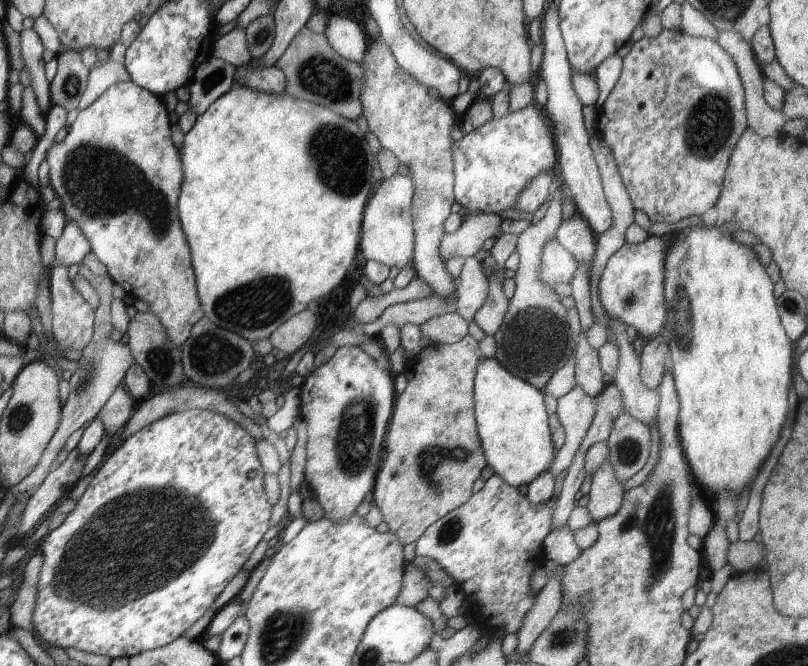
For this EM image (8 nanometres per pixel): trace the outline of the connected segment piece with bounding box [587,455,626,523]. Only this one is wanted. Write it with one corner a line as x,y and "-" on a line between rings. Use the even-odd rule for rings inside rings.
609,455
604,460
604,465
592,477
587,508
594,522
598,523
618,512
625,490
612,468

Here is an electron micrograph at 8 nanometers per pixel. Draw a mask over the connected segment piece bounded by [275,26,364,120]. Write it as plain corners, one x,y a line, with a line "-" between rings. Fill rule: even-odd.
307,26
302,28
275,65
286,75
284,92
288,95
326,106
348,120
356,120
363,114
359,95
364,86
364,69
359,62
352,62
340,56
330,46
324,33
312,32

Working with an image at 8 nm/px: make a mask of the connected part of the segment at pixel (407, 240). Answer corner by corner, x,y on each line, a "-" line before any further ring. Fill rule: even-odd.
396,173
380,181
372,200
364,208
363,234
360,239
360,252
368,260
376,260
384,266
398,266
399,269
415,268
415,219
413,202
416,187
413,178

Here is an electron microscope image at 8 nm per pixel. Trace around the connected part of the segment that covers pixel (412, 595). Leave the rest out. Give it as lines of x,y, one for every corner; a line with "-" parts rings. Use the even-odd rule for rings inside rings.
411,562
406,565
403,582
404,586
400,590
400,596
396,603
402,606
412,606
412,608
418,606
429,596
428,592
434,584
427,574

